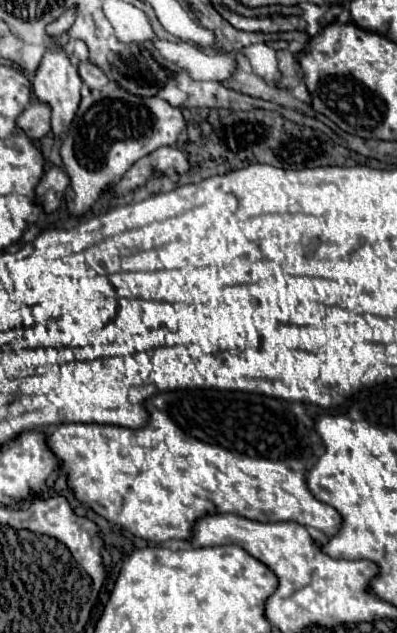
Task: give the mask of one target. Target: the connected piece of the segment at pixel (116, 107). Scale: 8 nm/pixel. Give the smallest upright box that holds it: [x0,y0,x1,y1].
[61,91,185,215]

